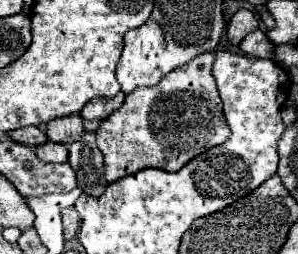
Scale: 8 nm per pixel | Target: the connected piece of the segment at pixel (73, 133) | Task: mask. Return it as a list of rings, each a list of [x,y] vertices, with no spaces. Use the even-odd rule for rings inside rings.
[[[70,115],[70,117],[62,117],[62,119],[52,119],[46,125],[46,135],[50,141],[54,143],[62,143],[62,145],[70,145],[76,139],[80,139],[80,135],[84,135],[84,127],[82,127],[82,117]]]

